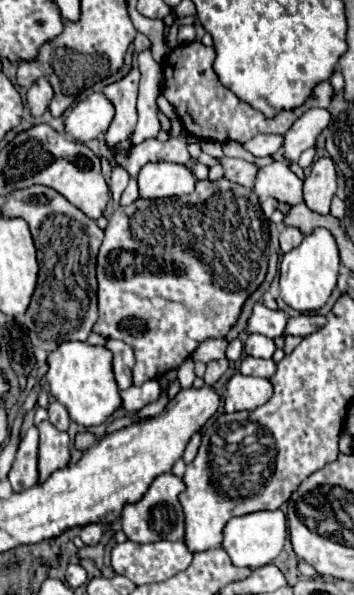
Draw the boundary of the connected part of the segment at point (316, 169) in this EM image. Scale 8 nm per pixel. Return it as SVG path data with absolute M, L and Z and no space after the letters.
M318 158L312 164L312 172L310 176L304 180L304 202L310 210L318 212L318 214L330 214L330 200L336 194L336 184L338 182L338 174L336 174L336 166L332 162L332 158Z

